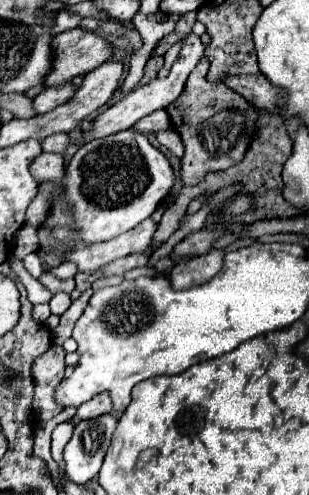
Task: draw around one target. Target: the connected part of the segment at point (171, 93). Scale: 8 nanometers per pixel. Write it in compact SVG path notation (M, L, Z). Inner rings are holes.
M192 32L184 34L184 36L180 38L180 42L182 42L180 56L178 56L178 60L172 64L168 76L166 76L166 78L156 78L156 80L152 80L152 82L146 84L146 86L134 88L132 92L128 92L126 96L122 96L116 104L112 104L108 110L104 110L102 114L98 114L98 116L92 120L92 128L82 134L84 142L90 142L90 140L94 140L94 138L106 138L106 136L110 136L110 134L128 130L128 128L130 128L136 120L140 120L142 116L146 116L146 114L150 114L150 112L154 112L154 110L166 108L168 104L172 104L172 102L182 94L188 74L194 70L194 66L198 64L198 60L204 56L204 44L202 44L200 38L198 38L196 34L192 34Z

